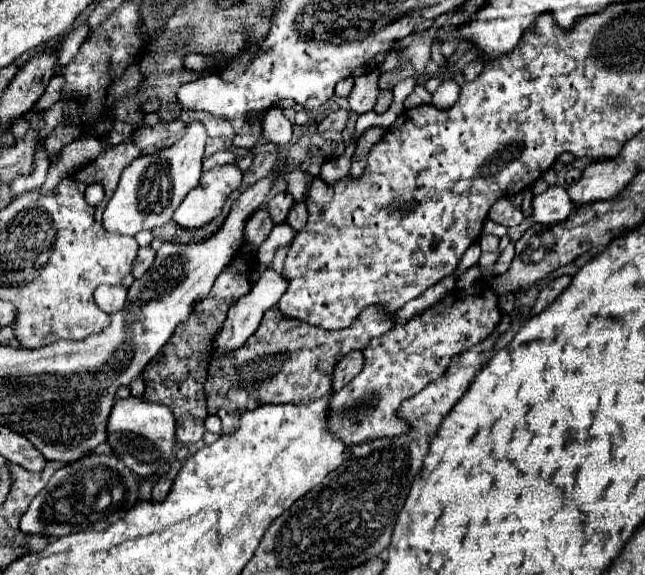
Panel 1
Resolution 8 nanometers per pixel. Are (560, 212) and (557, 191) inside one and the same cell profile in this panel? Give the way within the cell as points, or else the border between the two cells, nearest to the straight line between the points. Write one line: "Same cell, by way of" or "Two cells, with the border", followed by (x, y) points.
Same cell, by way of (560, 202)

